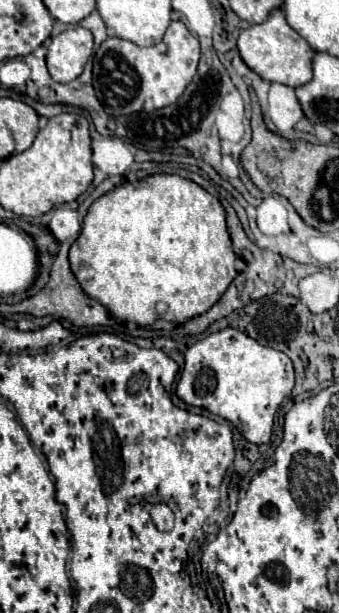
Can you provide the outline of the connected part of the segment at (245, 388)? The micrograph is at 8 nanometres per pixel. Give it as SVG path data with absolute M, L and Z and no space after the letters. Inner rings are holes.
M229 327L190 346L184 360L186 366L176 386L180 400L232 422L252 444L270 442L274 414L294 388L292 360L284 352L260 346L244 332Z

